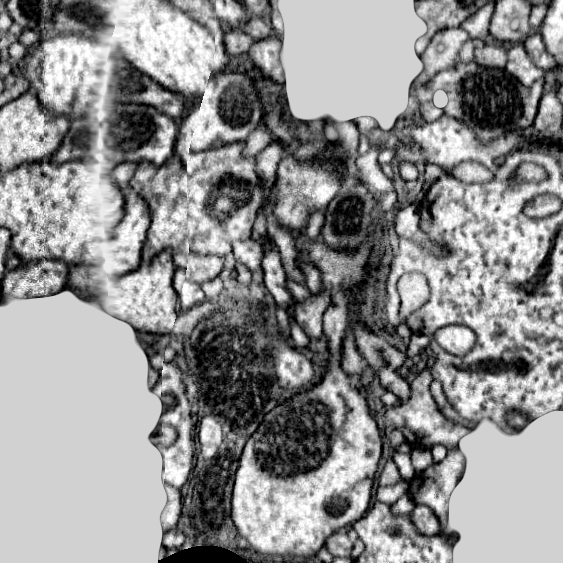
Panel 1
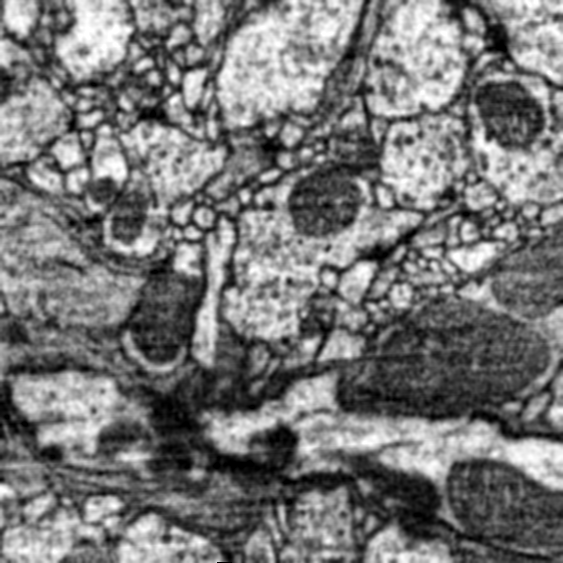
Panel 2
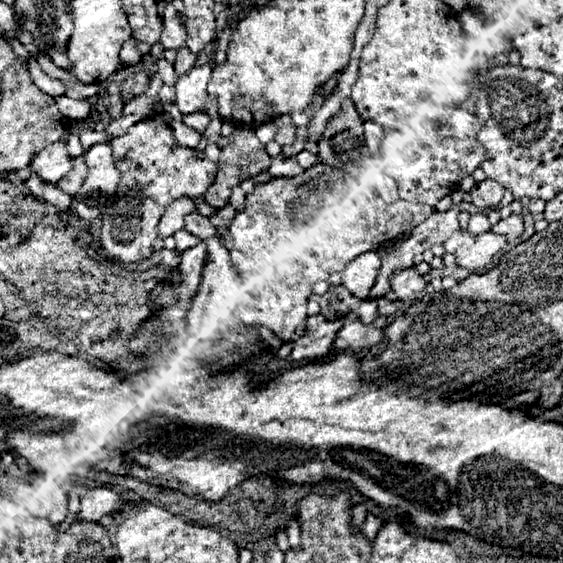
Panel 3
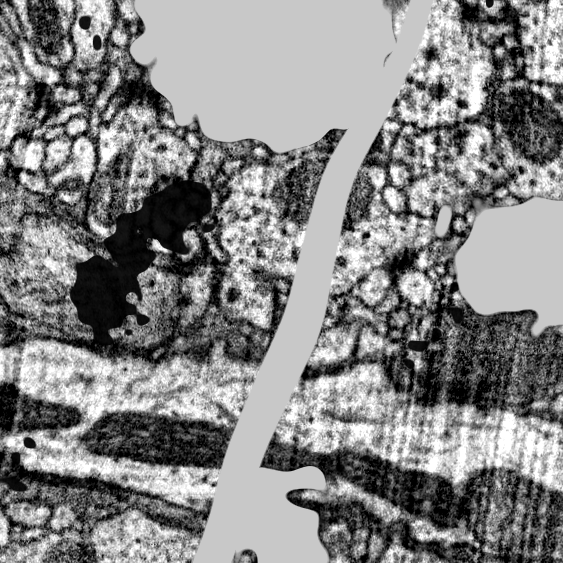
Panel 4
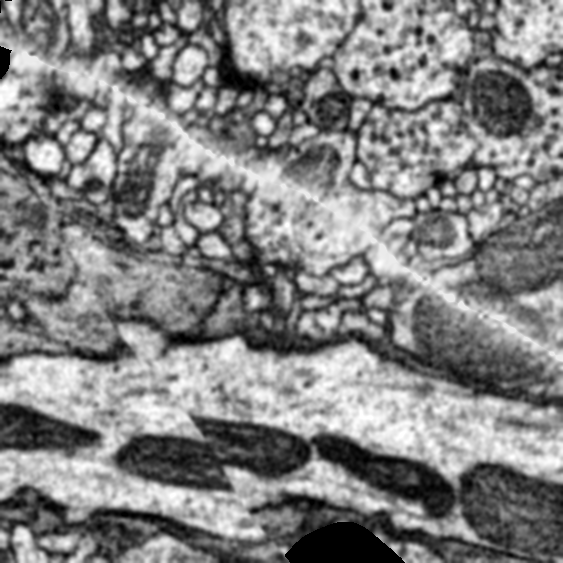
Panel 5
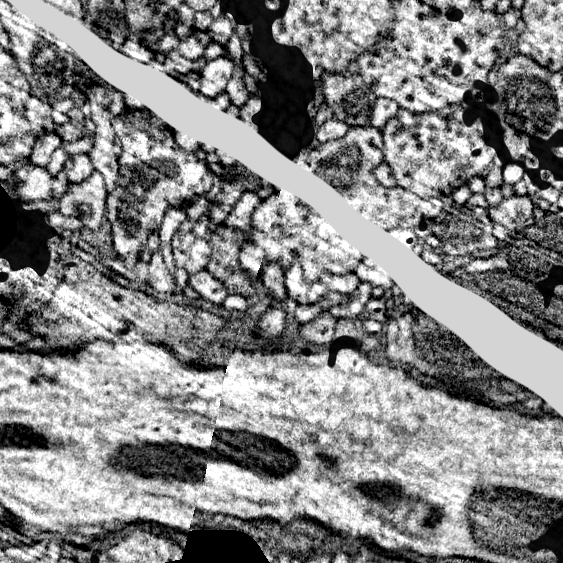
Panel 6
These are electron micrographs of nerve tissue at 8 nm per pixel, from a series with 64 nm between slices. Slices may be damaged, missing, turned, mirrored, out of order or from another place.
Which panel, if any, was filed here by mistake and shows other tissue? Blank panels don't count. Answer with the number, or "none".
1

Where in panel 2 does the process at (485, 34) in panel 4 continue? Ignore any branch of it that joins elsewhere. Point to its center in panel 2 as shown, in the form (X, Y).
(475, 44)

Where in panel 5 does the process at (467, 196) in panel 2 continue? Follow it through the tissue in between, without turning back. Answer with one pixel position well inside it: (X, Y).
(467, 184)

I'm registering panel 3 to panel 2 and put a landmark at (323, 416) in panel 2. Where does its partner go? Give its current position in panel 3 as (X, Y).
(329, 410)

